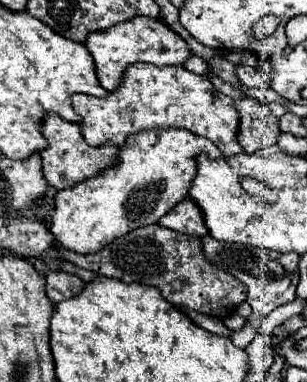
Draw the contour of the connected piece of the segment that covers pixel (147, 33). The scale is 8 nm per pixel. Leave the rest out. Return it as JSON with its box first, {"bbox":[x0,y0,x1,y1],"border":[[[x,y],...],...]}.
{"bbox":[84,16,192,92],"border":[[[136,16],[118,26],[110,26],[108,30],[90,32],[84,44],[94,56],[96,76],[108,92],[120,84],[122,72],[130,64],[150,62],[156,66],[170,66],[170,64],[178,66],[178,64],[184,64],[184,60],[192,56],[188,50],[188,44],[168,24],[164,24],[158,18],[144,18],[144,16]]]}

